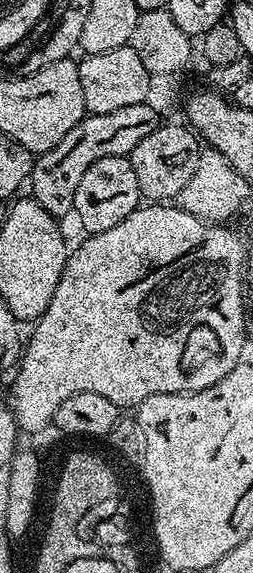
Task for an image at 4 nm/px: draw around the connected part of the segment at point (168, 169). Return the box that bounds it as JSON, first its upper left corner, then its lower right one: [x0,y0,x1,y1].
[128,122,204,200]

